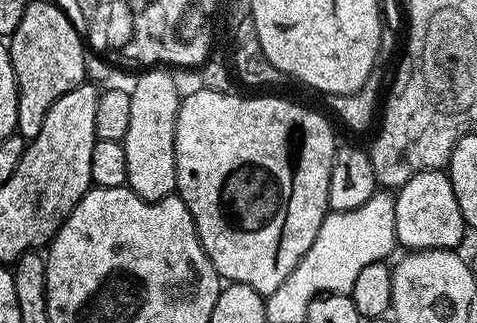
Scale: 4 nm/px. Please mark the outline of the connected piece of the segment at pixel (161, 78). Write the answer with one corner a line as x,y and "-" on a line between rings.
163,67
149,68
141,73
136,85
130,88
130,126
122,141
126,150
127,187
143,200
161,200
176,192
174,134
182,91
172,77
175,75

